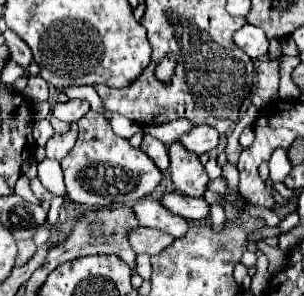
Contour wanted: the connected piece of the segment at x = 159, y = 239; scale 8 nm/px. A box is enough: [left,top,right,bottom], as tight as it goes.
[128,226,174,256]

